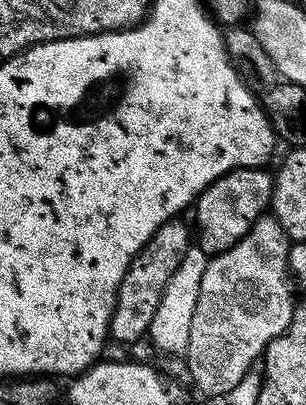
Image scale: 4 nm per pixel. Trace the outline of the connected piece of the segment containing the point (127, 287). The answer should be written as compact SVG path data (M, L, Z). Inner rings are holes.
M175 217L160 225L160 229L156 229L154 236L142 246L140 253L136 253L136 257L128 265L124 281L120 281L108 332L113 342L115 339L118 343L134 343L141 335L143 338L149 332L152 317L156 317L156 309L160 305L160 297L164 297L164 285L168 285L168 277L176 273L184 253L192 245L191 228L186 228L182 221Z

